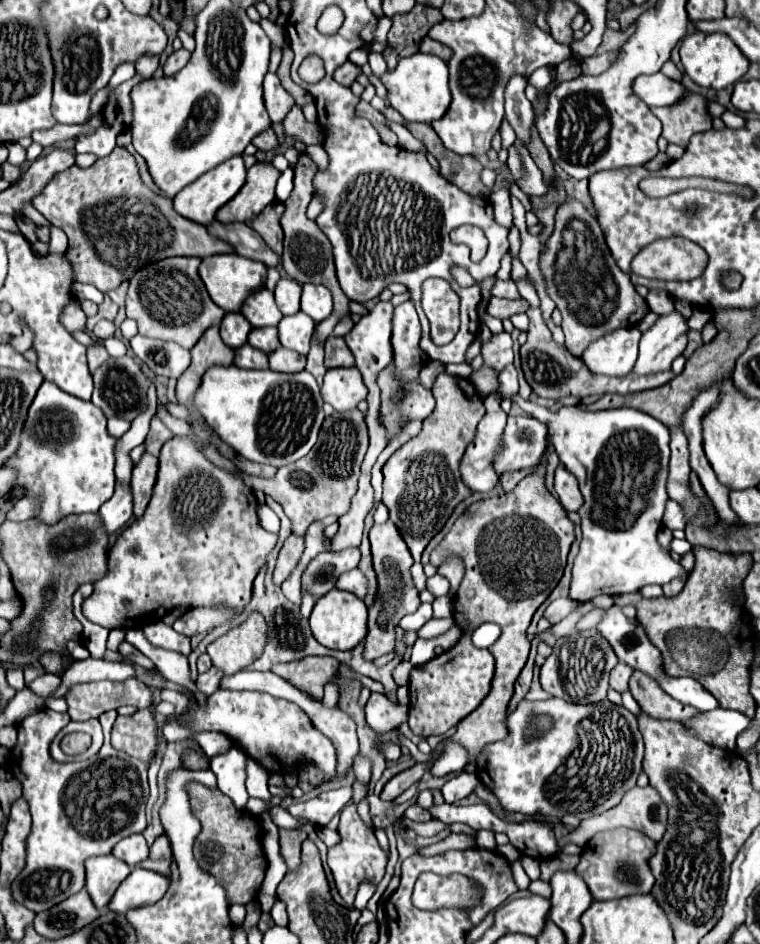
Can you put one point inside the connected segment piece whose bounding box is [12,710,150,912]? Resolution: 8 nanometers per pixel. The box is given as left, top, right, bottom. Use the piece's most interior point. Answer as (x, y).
(67, 829)

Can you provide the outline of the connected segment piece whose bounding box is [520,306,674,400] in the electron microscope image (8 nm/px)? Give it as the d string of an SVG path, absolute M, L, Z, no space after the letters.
M528 308L526 310L528 318L530 318L530 328L528 328L528 342L520 348L520 356L522 356L522 370L526 376L526 382L532 386L532 390L542 396L542 398L564 398L564 396L576 396L576 398L584 398L590 394L628 394L628 392L640 392L640 390L648 390L648 388L658 388L662 384L666 384L668 380L674 378L674 374L668 372L660 372L660 374L650 374L650 376L636 376L636 374L628 374L622 378L610 378L610 376L598 376L592 374L582 360L574 358L570 352L566 352L564 348L560 348L554 340L552 340L552 332L546 324L546 320L542 318L540 308Z

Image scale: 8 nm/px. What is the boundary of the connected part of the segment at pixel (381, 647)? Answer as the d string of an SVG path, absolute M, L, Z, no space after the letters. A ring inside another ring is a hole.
M386 520L384 524L374 524L370 530L370 544L372 544L372 564L376 570L378 592L374 596L374 604L368 608L368 638L366 638L364 658L376 660L378 656L394 652L396 628L402 616L412 614L420 606L420 598L410 574L410 566L414 564L414 560L406 542L396 530L396 524L392 520Z

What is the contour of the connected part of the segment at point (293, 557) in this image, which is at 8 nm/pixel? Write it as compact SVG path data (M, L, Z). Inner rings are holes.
M290 534L288 540L284 542L280 556L278 556L278 562L276 562L276 570L274 570L276 584L282 584L290 576L290 572L296 568L298 560L302 556L302 552L304 552L304 536Z

